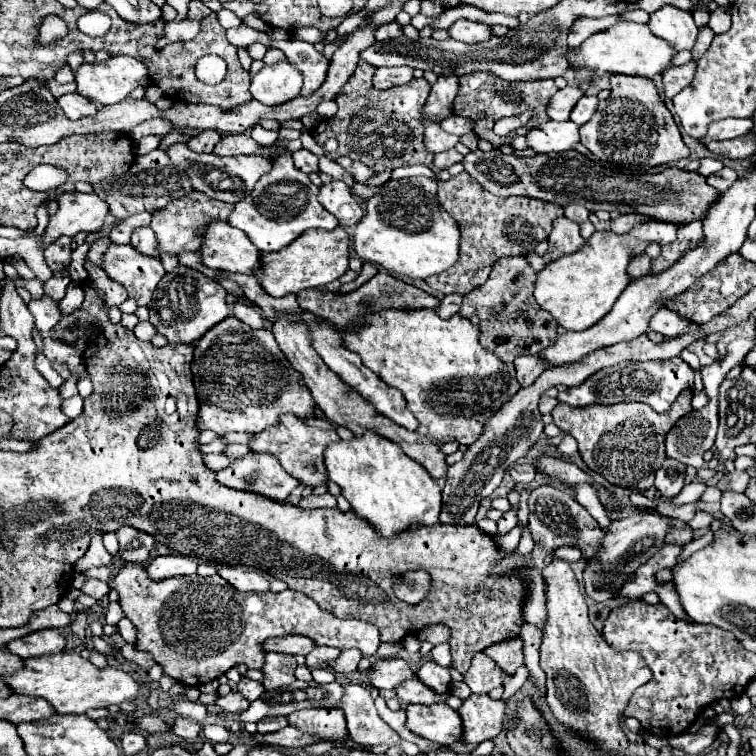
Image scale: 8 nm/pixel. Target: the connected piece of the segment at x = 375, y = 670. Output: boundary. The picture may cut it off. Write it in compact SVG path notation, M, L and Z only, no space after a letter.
M382 659L378 663L372 665L372 675L370 675L370 685L376 689L396 689L402 683L410 681L410 679L418 679L418 675L410 669L410 665L400 659Z

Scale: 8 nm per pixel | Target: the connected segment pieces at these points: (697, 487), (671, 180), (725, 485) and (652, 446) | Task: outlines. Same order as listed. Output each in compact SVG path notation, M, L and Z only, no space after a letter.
M692 481L690 485L686 485L678 497L672 499L672 503L676 505L682 505L682 503L694 503L694 501L700 501L702 493L706 491L706 483L702 481Z
M566 151L558 155L536 155L536 157L492 157L484 153L484 171L468 171L486 191L498 197L522 195L534 197L558 205L578 203L590 211L620 211L620 213L642 213L666 223L690 223L704 219L710 207L718 201L720 193L706 183L700 173L682 171L668 167L654 175L624 175L604 169L602 165L586 159L578 151Z
M730 471L730 473L724 473L718 481L718 489L720 491L738 491L738 493L744 493L746 485L748 485L750 477L746 471Z
M558 403L558 407L552 411L552 417L554 425L578 441L578 451L588 469L600 473L612 485L644 491L654 485L654 471L658 471L666 459L666 433L678 421L680 413L674 413L674 409L668 413L656 413L646 403L590 405L576 409Z

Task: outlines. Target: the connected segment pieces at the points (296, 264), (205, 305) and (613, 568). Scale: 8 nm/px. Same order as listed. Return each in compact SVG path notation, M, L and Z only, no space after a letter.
M340 225L332 231L306 231L306 235L290 243L290 247L284 247L276 253L262 253L262 269L256 273L256 277L258 281L262 281L262 287L272 297L284 297L288 293L298 293L302 289L324 287L348 271L348 241L350 237Z
M178 265L174 271L166 273L164 279L158 283L156 291L154 291L154 299L150 301L150 321L156 325L158 333L164 335L170 343L192 343L198 341L210 327L214 327L216 323L220 323L222 319L226 319L230 315L228 311L228 303L226 303L226 289L220 285L220 281L210 279L206 275L202 275L200 271L194 271L190 267Z
M626 505L622 519L614 521L610 525L610 531L604 535L604 549L600 555L598 563L590 563L584 569L584 587L586 587L586 595L592 597L594 601L610 601L618 587L622 587L622 583L642 565L646 563L654 553L658 553L664 545L666 545L666 535L676 529L682 527L684 523L678 519L670 519L664 517L656 511L650 509L640 509L634 505Z

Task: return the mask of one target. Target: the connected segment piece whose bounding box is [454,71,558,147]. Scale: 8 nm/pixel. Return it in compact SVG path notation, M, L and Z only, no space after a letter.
M482 71L466 73L460 77L460 91L458 91L458 99L454 101L456 103L454 113L462 115L462 117L472 117L472 119L478 119L480 113L486 113L488 115L486 121L476 121L476 135L480 139L490 141L494 147L498 147L498 143L506 143L506 139L500 139L494 135L494 131L492 131L494 121L498 121L502 117L514 117L514 115L520 115L528 109L534 109L534 111L538 111L538 123L544 123L544 121L548 121L546 107L556 91L558 91L558 87L554 85L552 79L510 83L510 81L504 81L492 73L482 73Z

